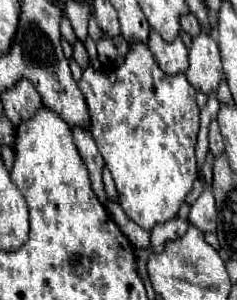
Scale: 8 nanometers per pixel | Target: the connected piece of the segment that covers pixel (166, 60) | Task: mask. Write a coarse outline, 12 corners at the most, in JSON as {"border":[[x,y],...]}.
{"border":[[150,30],[148,48],[166,74],[186,72],[188,50],[180,38],[166,44]]}

